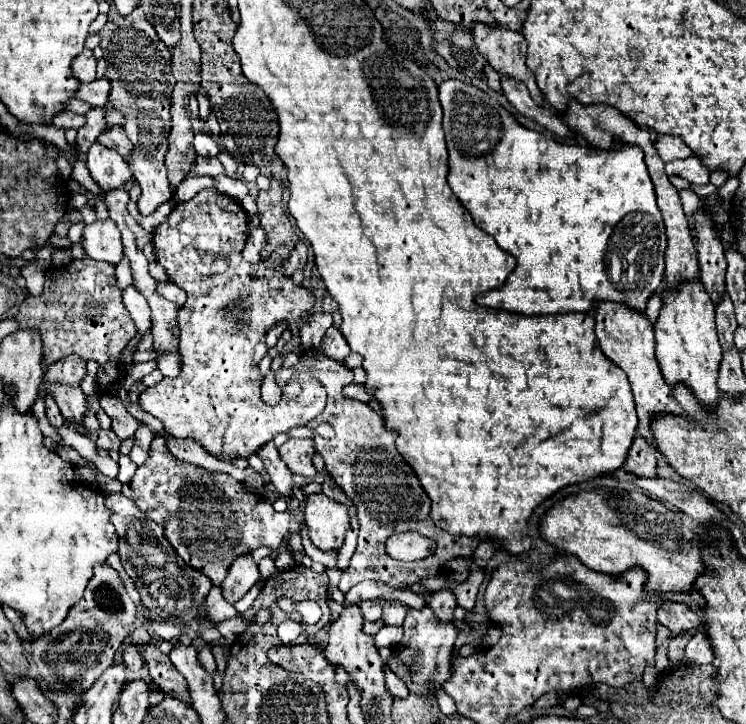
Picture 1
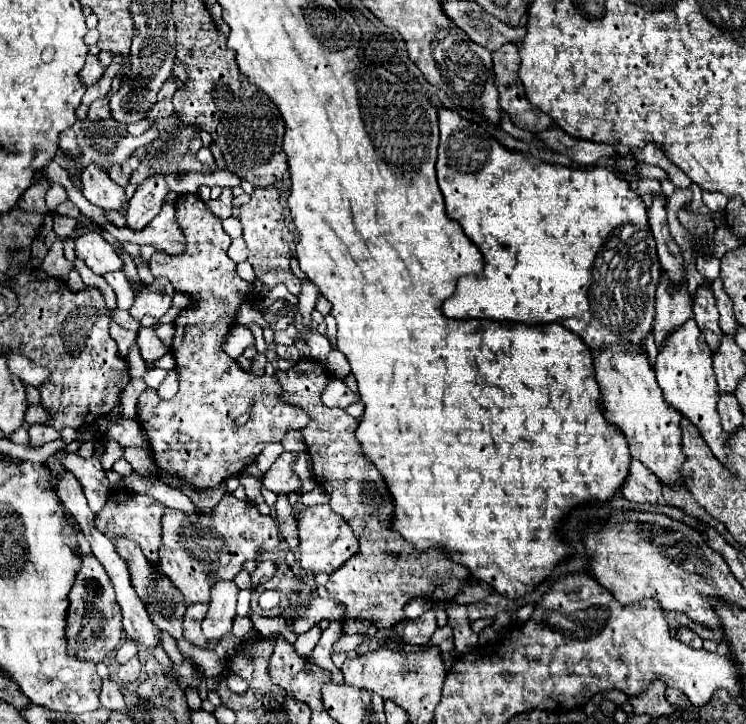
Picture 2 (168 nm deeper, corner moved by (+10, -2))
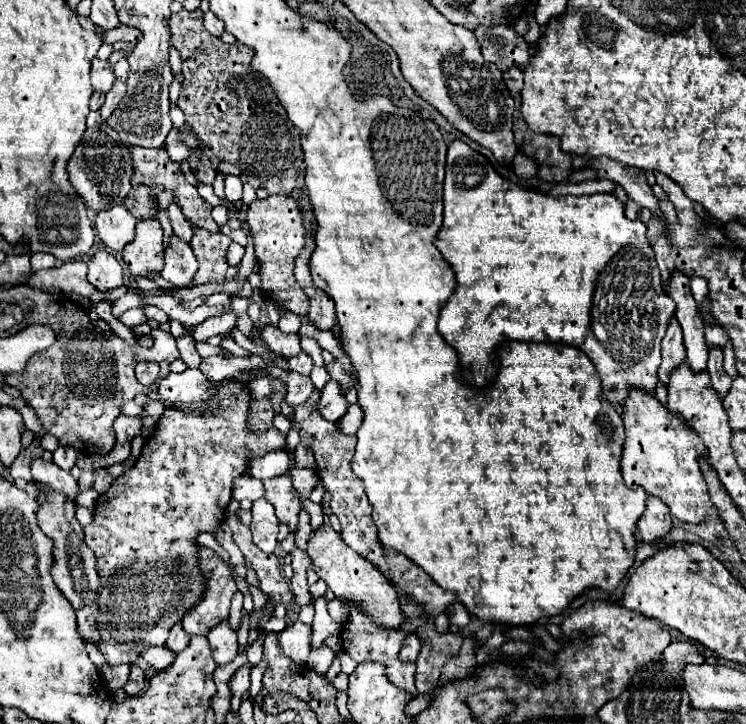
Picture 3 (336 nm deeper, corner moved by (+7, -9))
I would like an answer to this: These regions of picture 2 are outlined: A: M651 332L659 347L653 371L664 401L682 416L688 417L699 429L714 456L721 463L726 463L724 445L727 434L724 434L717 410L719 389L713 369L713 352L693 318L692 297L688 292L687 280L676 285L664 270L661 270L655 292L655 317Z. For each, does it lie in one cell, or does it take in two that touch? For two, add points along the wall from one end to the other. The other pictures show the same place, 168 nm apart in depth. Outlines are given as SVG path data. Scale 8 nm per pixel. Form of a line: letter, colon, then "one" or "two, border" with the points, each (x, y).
A: two, border (692, 318), (688, 318), (671, 331), (661, 342), (660, 347)

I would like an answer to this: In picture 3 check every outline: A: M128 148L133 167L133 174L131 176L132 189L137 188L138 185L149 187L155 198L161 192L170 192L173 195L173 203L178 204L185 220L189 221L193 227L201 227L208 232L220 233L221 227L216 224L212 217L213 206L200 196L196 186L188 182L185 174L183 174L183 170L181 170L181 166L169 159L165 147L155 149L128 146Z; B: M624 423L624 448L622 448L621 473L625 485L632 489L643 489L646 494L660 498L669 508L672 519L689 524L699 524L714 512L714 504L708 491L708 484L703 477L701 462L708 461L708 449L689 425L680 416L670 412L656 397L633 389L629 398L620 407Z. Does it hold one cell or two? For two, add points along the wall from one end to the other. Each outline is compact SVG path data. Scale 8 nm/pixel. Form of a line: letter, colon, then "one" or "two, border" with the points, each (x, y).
A: one
B: one

